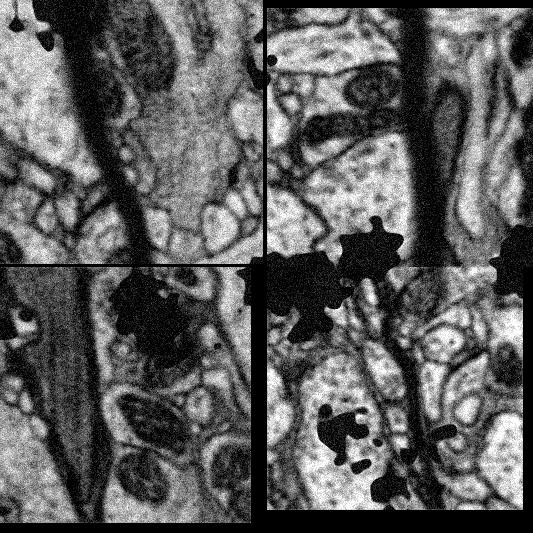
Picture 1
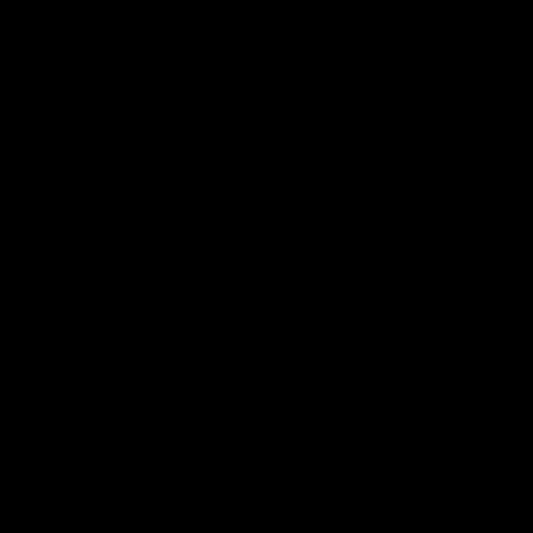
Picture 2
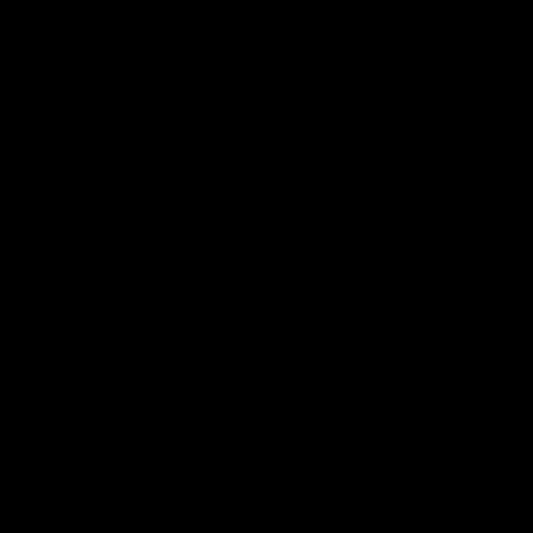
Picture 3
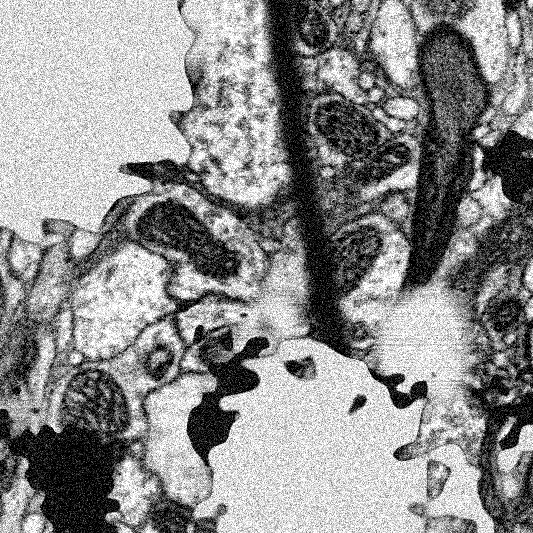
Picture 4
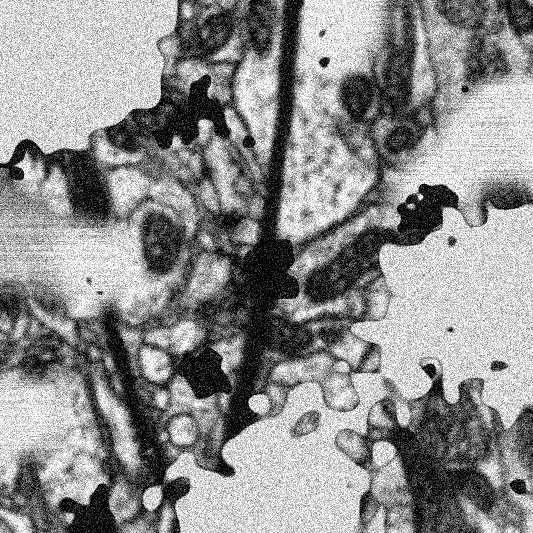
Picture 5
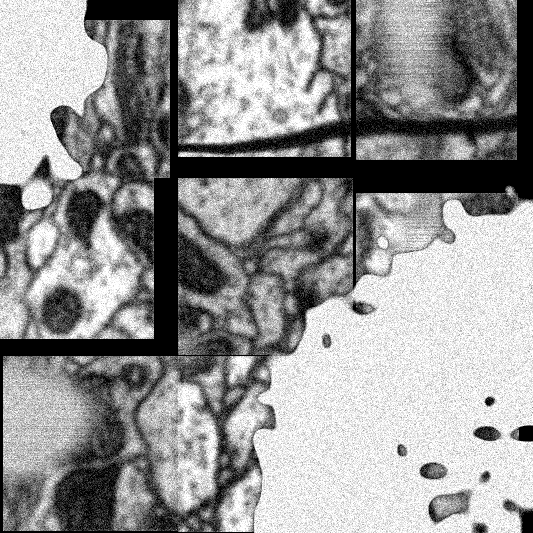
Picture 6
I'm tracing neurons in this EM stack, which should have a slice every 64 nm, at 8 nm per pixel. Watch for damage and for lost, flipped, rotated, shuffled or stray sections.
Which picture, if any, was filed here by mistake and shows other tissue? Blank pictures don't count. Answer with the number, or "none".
none

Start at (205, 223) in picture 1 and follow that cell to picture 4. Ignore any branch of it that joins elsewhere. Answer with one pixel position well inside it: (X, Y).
(25, 256)

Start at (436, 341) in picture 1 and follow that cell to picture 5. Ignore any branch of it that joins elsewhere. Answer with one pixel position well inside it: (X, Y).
(156, 365)

